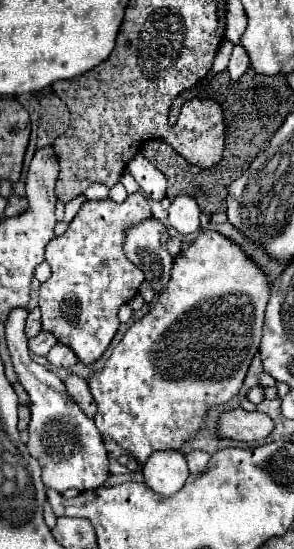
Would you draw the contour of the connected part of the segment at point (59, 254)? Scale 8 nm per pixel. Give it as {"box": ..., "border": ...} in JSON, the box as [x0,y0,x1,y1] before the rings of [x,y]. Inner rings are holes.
{"box":[40,193,150,363],"border":[[[142,193],[128,195],[124,203],[112,199],[84,201],[68,231],[54,237],[46,247],[52,275],[40,285],[42,329],[52,331],[60,343],[70,345],[84,363],[94,363],[102,357],[118,331],[118,309],[138,293],[144,281],[142,271],[126,259],[122,245],[124,229],[150,215],[150,205]]]}

